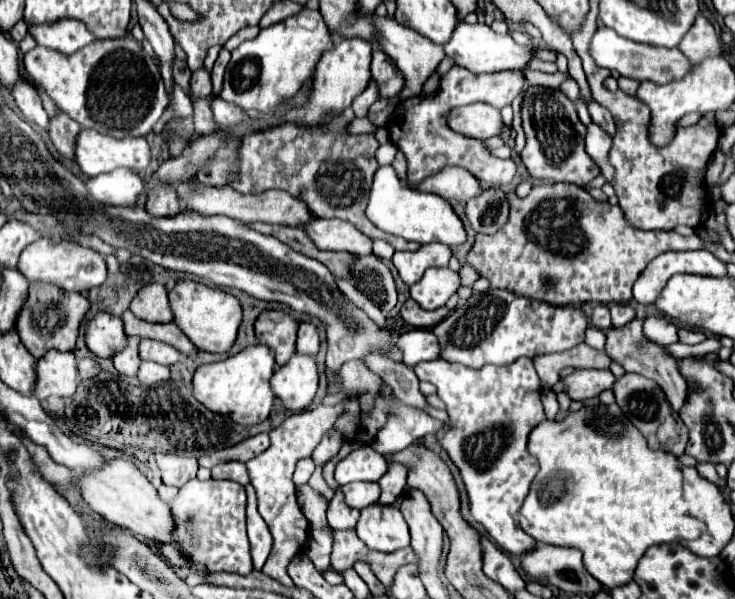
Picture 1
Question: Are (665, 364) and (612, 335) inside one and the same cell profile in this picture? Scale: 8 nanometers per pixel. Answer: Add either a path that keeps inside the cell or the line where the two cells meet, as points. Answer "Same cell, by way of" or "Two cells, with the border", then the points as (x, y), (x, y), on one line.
Same cell, by way of (625, 341)

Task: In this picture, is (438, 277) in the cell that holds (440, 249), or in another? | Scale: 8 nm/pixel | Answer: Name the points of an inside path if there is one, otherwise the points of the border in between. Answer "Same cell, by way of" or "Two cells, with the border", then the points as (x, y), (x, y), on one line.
Two cells, with the border (409, 287), (412, 284), (418, 282), (418, 280), (422, 278), (424, 272), (428, 268), (448, 267)

